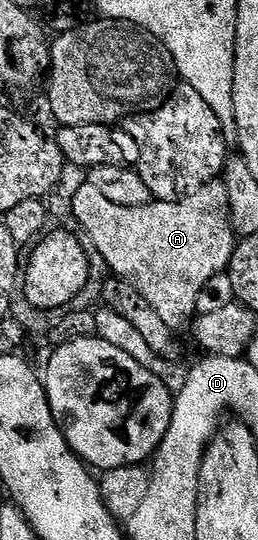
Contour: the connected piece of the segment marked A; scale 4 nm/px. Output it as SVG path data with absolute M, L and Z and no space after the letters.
M213 181L179 203L153 201L144 207L123 207L114 205L114 201L106 201L106 197L102 197L100 190L94 189L92 183L81 183L72 199L72 215L88 234L87 242L96 246L97 253L108 262L113 276L131 283L138 293L142 293L142 297L146 297L146 301L150 301L154 313L166 321L169 329L180 329L184 322L187 324L197 314L196 306L200 303L204 286L215 275L223 276L227 272L232 251L238 242L238 235L232 226L227 186L223 181Z

